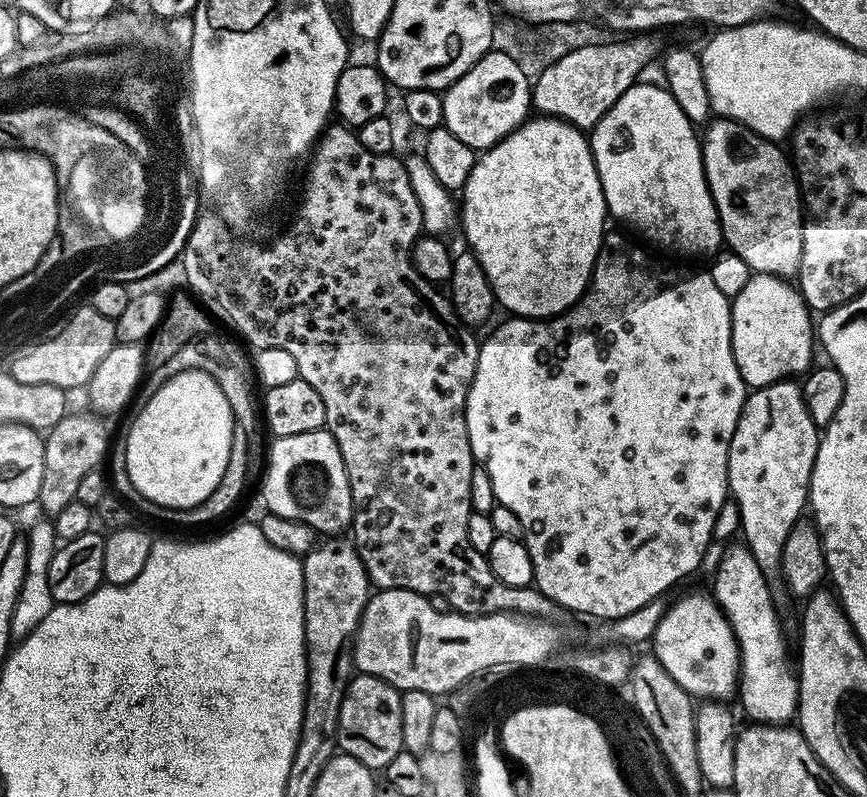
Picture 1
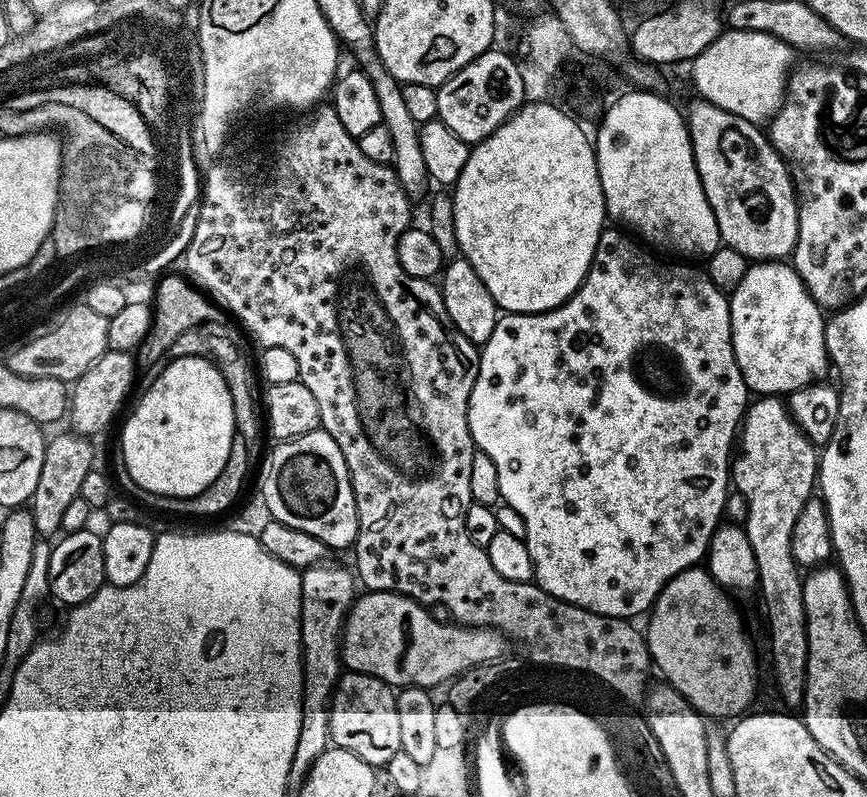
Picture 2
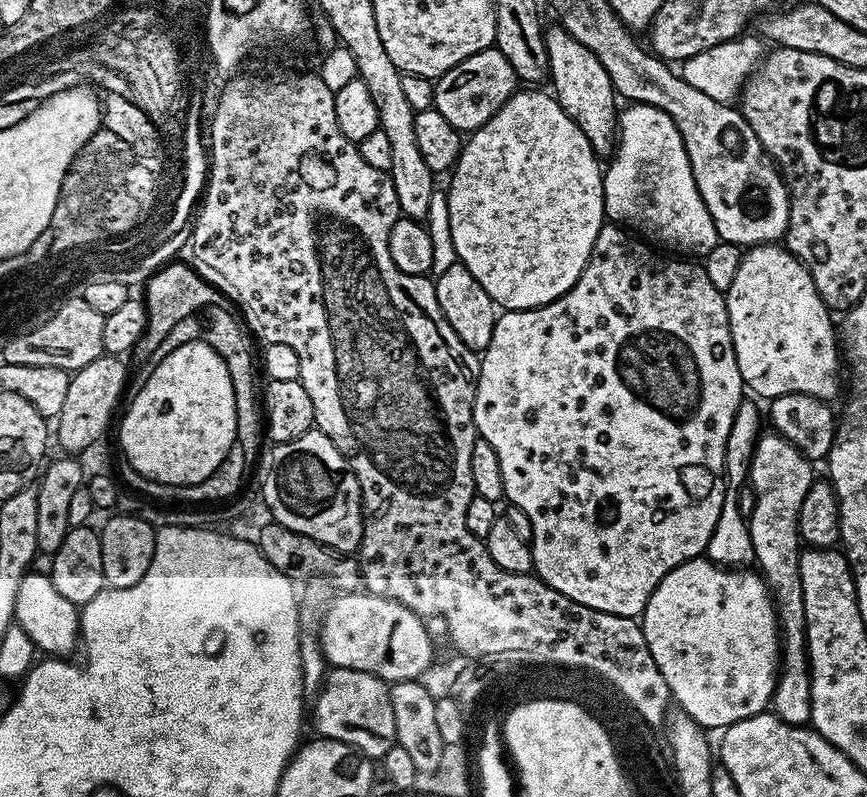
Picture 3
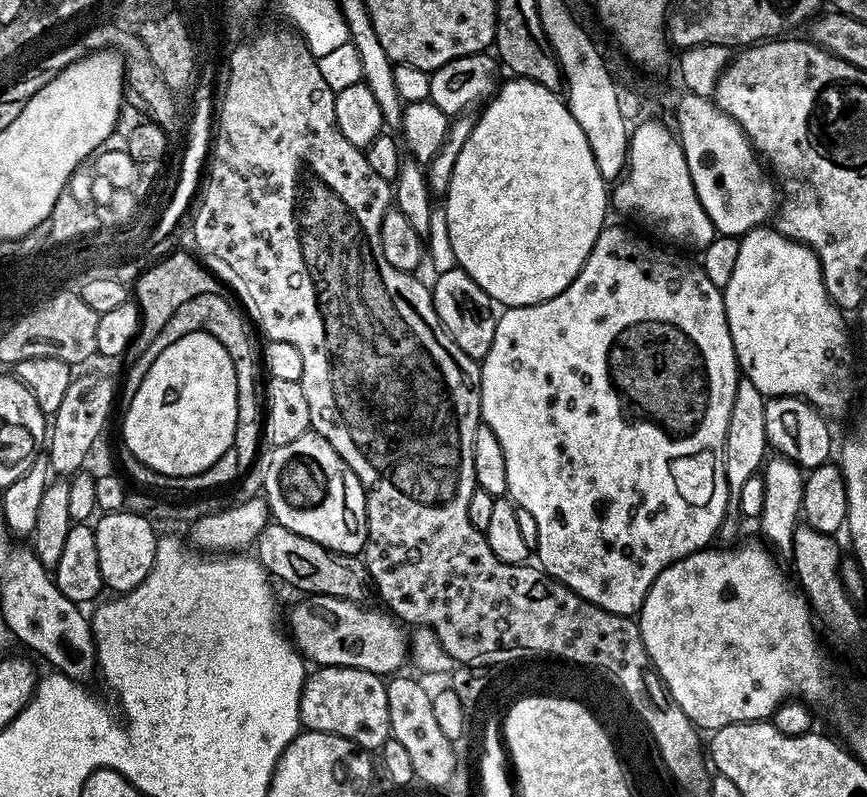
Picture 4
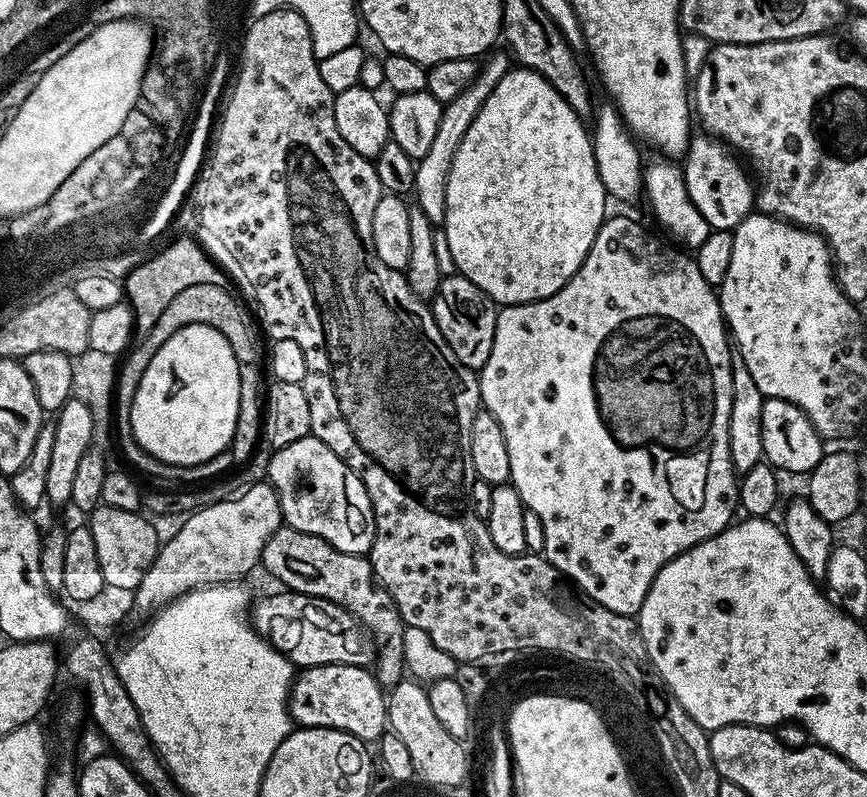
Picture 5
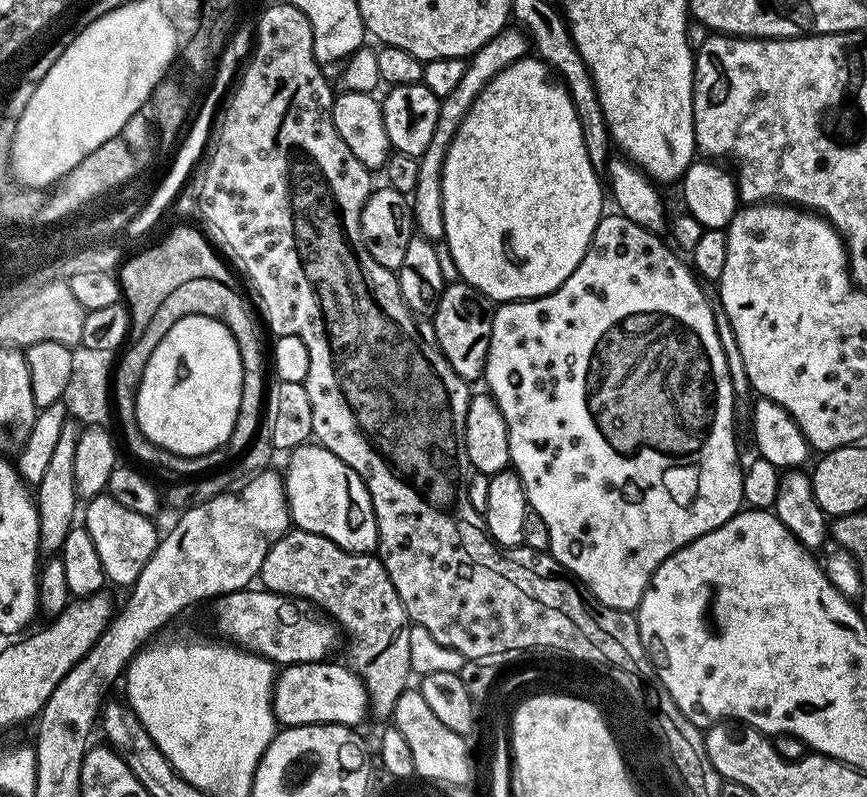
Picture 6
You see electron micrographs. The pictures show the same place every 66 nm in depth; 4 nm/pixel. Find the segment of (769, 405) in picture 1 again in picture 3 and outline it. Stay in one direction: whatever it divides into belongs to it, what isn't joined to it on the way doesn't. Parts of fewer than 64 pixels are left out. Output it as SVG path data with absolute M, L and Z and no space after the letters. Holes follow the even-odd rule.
M768 430L761 435L752 461L748 464L748 484L753 492L754 508L747 517L750 530L750 542L754 542L754 564L768 591L772 593L772 602L776 605L776 620L780 624L780 663L776 673L776 686L770 701L773 715L788 725L805 727L812 717L810 702L810 686L812 673L808 666L808 639L806 638L806 606L802 602L802 574L798 574L802 541L798 530L798 510L802 510L802 498L806 498L806 490L810 490L814 479L813 461L802 455L786 438L779 436L775 430Z

